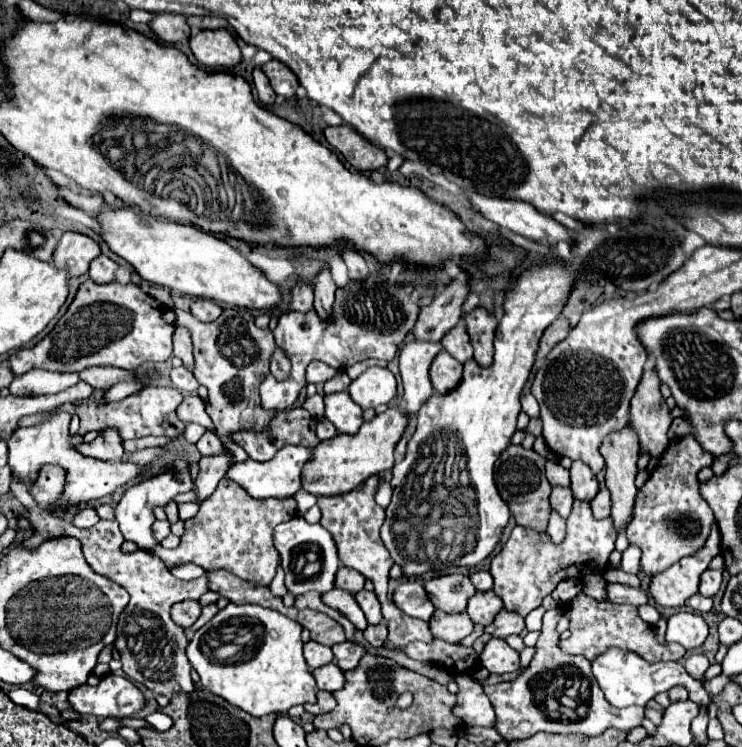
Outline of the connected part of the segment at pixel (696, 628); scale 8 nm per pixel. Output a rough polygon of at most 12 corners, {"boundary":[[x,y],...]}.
{"boundary":[[698,613],[668,619],[666,641],[686,649],[702,645],[708,625]]}

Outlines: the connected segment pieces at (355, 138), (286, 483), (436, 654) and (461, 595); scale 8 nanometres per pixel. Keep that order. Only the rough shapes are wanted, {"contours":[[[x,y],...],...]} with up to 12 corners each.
{"contours":[[[350,125],[326,127],[324,137],[356,171],[388,163],[382,147]],[[286,445],[270,461],[234,463],[226,477],[250,497],[300,489],[310,449]],[[410,643],[402,647],[412,659],[436,661],[454,673],[474,667],[472,647],[444,643]],[[466,575],[430,579],[436,609],[462,613],[476,589]]]}

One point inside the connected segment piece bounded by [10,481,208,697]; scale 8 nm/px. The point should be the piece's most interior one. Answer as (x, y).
(151, 646)

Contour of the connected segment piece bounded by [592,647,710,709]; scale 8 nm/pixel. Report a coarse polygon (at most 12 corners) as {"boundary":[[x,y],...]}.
{"boundary":[[608,649],[592,673],[618,709],[646,705],[676,685],[708,705],[702,683],[682,663],[646,663]]}

